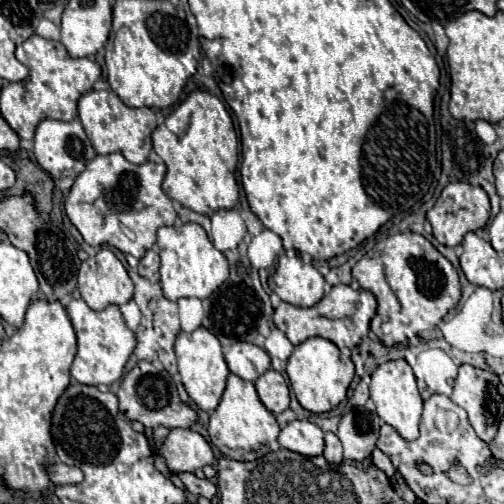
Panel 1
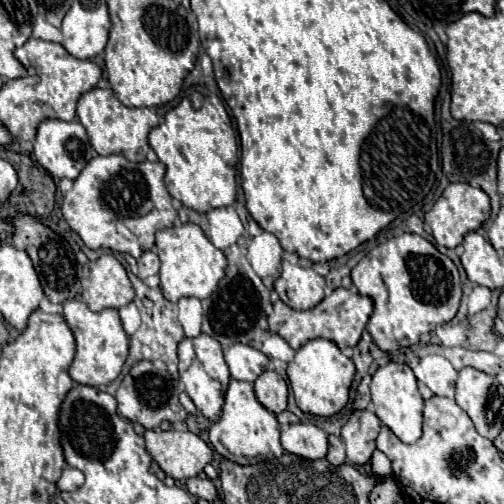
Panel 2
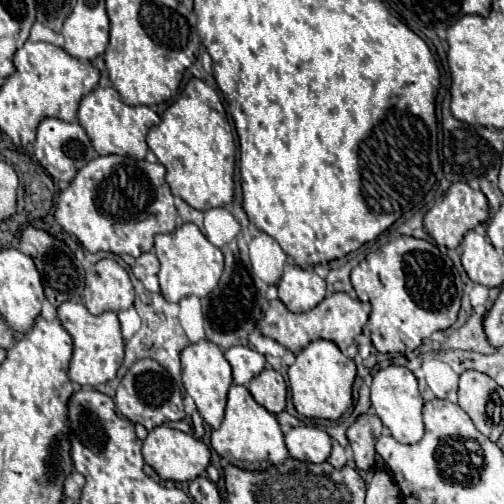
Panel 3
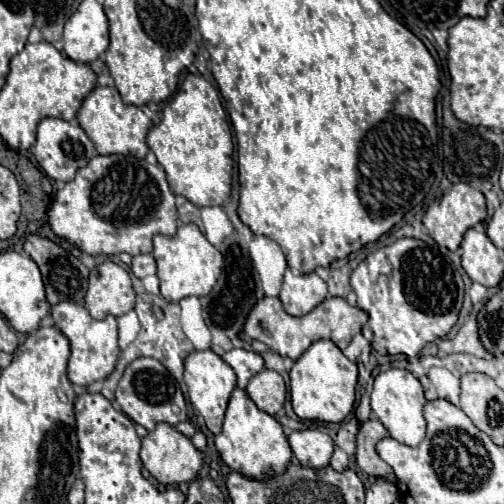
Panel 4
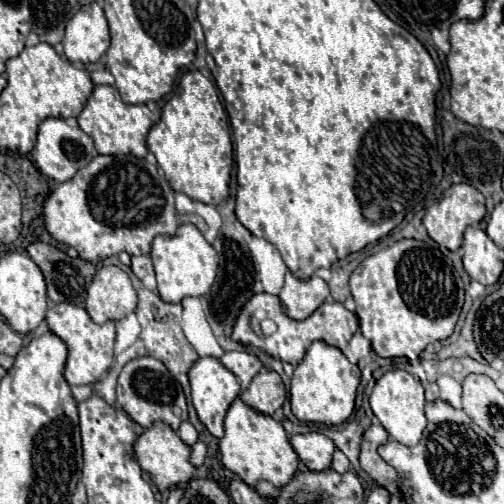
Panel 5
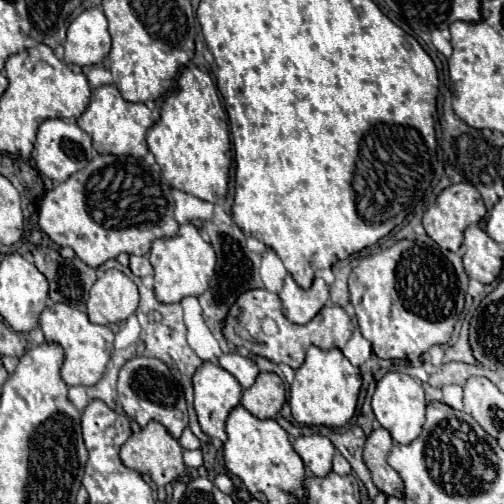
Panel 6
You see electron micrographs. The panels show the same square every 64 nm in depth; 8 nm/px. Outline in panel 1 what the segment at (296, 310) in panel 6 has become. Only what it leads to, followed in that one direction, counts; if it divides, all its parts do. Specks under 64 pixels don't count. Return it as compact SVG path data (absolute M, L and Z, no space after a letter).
M282 254L278 258L278 266L276 266L274 274L268 276L268 286L284 302L294 304L294 306L302 306L302 308L314 306L324 296L324 276L312 264L306 264L300 258L300 254Z

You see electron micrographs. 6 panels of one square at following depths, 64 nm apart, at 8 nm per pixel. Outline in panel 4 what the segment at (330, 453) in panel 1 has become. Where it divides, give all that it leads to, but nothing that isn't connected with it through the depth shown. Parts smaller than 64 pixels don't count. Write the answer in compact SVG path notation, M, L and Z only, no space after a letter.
M334 448L334 454L332 454L332 460L330 460L330 466L334 468L334 470L338 470L338 472L342 472L346 466L348 466L348 456L346 456L346 452L342 450L342 448Z

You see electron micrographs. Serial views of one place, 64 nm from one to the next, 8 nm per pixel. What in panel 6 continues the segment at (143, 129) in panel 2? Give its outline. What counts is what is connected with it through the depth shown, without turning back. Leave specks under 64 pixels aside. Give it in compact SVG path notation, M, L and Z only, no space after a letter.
M114 84L92 90L90 104L84 110L84 114L78 118L78 126L86 134L90 134L98 154L114 154L114 156L126 154L134 158L144 158L148 154L146 132L152 124L154 120L152 120L152 112L148 110L148 106L126 102Z

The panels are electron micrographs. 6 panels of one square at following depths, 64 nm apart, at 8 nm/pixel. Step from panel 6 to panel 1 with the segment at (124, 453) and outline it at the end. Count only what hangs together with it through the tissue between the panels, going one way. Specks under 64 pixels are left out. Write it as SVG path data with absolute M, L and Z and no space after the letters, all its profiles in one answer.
M188 428L170 430L160 448L168 468L172 472L194 472L206 464L214 464L214 452L200 432Z

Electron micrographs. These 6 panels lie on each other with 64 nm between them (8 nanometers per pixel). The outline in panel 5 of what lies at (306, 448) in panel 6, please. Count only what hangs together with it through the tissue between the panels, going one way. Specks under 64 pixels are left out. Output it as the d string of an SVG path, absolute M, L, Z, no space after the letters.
M308 432L308 434L296 434L290 438L292 448L296 450L300 462L314 472L330 468L332 454L336 450L334 442L320 434L320 432Z

